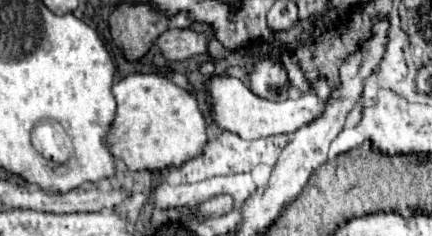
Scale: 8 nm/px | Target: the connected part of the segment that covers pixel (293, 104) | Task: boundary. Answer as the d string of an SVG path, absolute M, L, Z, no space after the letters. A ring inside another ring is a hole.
M214 75L204 83L204 89L208 93L208 107L214 123L230 133L240 135L242 139L258 139L258 137L270 137L280 133L294 133L298 127L314 121L324 111L324 101L314 95L306 93L298 99L286 99L282 103L268 101L258 95L254 95L240 79L228 77L228 75Z

